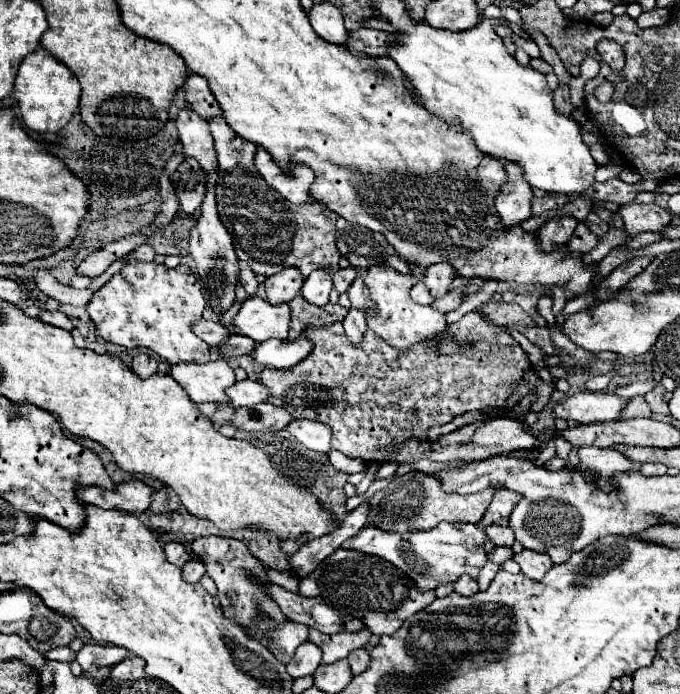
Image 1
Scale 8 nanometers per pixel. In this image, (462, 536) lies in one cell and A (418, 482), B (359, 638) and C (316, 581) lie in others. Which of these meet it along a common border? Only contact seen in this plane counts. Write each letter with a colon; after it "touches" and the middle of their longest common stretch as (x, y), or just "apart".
A: touches (421, 529)
B: apart
C: touches (399, 569)

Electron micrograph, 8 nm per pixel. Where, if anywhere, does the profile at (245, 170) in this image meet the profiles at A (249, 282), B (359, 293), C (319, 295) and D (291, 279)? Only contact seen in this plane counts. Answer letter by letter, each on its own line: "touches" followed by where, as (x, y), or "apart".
A: touches (249, 267)
B: apart
C: touches (318, 268)
D: touches (288, 267)

